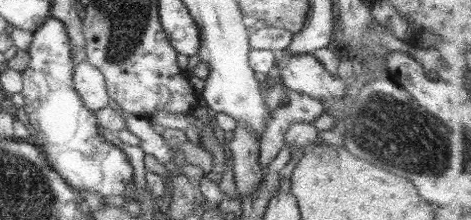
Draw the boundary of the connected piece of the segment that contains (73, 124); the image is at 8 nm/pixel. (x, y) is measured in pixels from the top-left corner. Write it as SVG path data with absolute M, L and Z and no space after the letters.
M48 17L48 20L42 23L42 26L40 26L40 28L38 28L38 30L33 33L32 41L30 42L29 48L27 49L27 54L29 57L28 65L26 66L26 69L24 69L24 71L20 72L22 78L22 89L20 91L20 95L22 95L23 97L23 110L28 116L28 125L30 125L30 128L33 128L35 130L38 139L40 139L38 141L38 143L40 143L40 147L38 146L38 149L40 149L40 151L43 153L47 164L49 165L49 168L53 169L56 173L58 173L58 175L62 177L62 179L74 191L76 191L76 193L78 193L80 196L84 196L87 193L98 193L98 195L100 195L102 198L108 197L108 195L120 195L120 197L123 197L126 185L128 185L128 183L131 184L132 181L132 168L128 163L126 156L117 146L110 144L110 142L107 142L106 140L104 140L104 138L96 134L96 129L98 128L97 119L92 114L92 111L88 111L84 107L80 96L75 92L74 86L72 85L71 75L73 72L72 67L74 67L74 65L72 65L72 53L73 50L70 45L67 33L65 31L64 25L60 21L57 21L52 17Z

